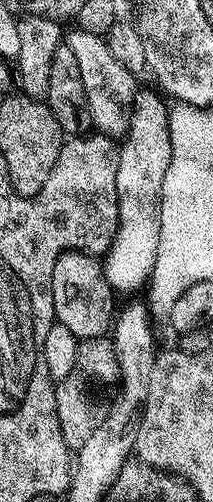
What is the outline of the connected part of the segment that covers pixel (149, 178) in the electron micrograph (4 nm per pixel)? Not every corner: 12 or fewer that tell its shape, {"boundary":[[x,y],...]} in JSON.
{"boundary":[[136,91],[119,144],[119,230],[103,264],[119,294],[159,262],[171,114]]}

